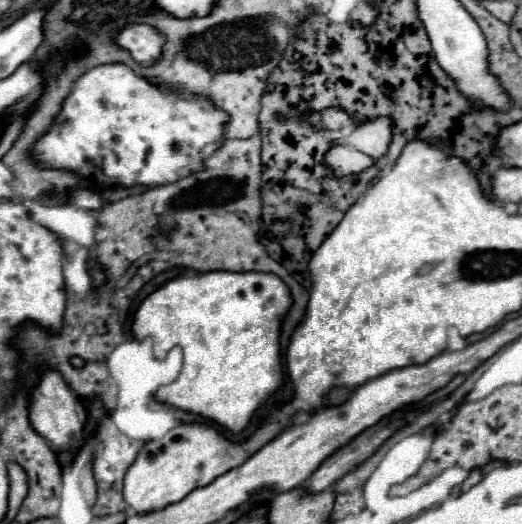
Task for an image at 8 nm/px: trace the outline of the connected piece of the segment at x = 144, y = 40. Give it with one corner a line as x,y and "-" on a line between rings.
140,20
126,22
124,28
120,28
114,34
114,44
126,52
140,64
140,66
152,66
160,60
160,48
164,46
166,36

